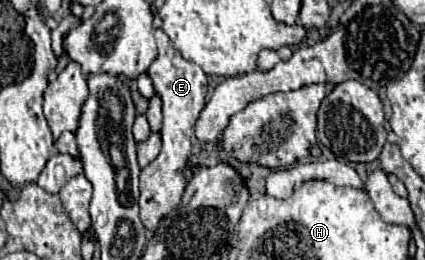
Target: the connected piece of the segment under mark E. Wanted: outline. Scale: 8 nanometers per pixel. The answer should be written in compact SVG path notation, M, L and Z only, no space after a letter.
M156 29L156 43L158 43L158 57L150 65L148 75L154 83L156 95L162 101L162 115L164 115L160 131L162 149L160 155L140 173L140 201L138 201L140 219L144 227L150 231L156 231L160 217L164 217L164 213L170 213L180 203L182 193L186 189L186 177L182 175L182 171L188 167L194 121L206 103L206 83L208 83L206 73L200 69L200 65L186 61L162 29Z

